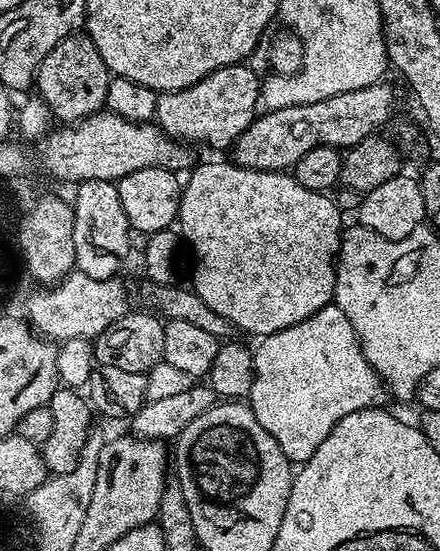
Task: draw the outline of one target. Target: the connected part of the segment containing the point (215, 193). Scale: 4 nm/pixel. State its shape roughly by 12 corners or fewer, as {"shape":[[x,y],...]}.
{"shape":[[199,164],[190,287],[254,338],[335,298],[344,213],[294,175]]}

